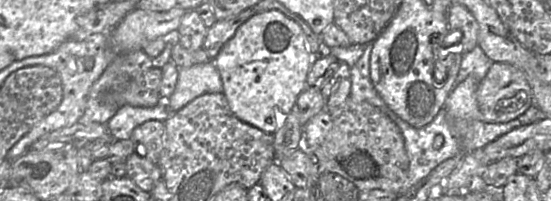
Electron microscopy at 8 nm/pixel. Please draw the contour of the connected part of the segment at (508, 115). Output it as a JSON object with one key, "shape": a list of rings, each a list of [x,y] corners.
{"shape":[[[494,62],[478,85],[476,99],[482,122],[506,123],[532,105],[532,90],[519,69]]]}

